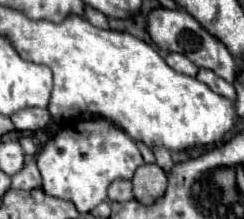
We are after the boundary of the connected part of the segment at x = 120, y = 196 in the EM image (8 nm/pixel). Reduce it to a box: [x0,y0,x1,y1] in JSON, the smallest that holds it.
[109,180,133,202]

